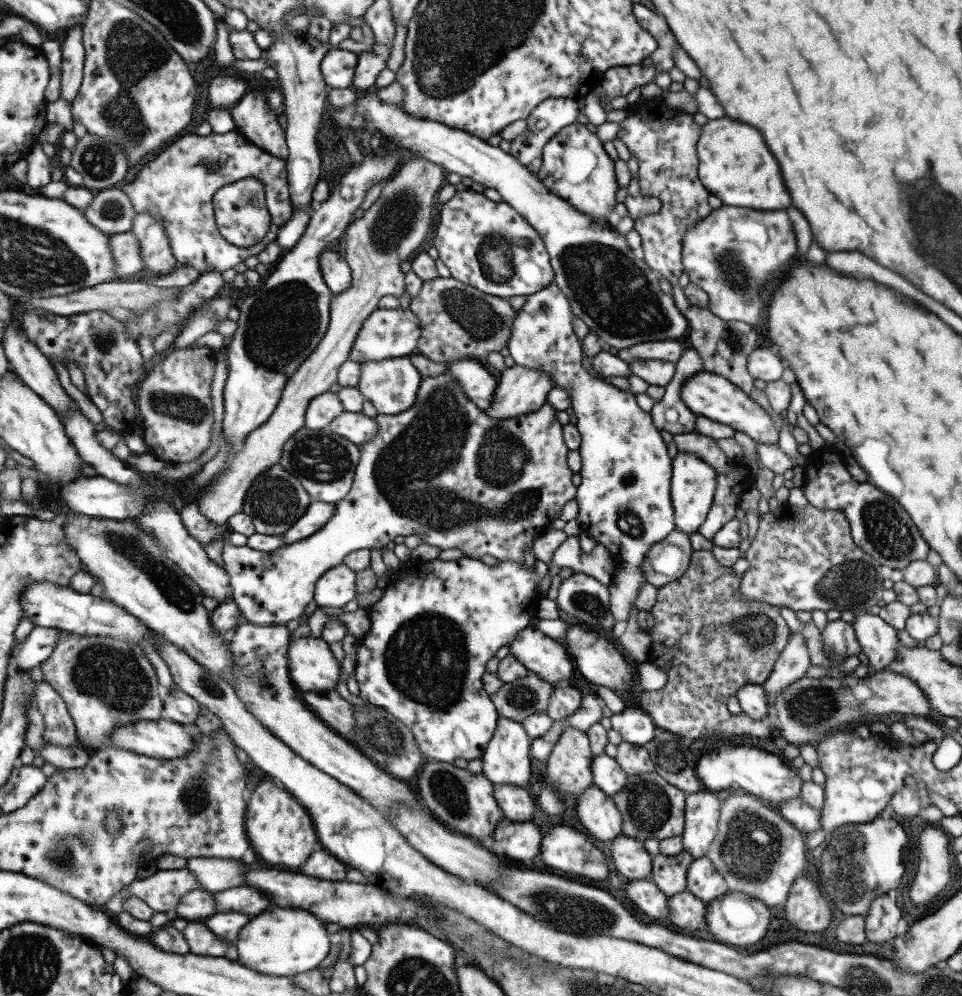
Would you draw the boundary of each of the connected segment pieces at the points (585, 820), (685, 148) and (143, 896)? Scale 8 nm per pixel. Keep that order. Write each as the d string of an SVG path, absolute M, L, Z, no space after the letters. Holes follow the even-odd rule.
M594 785L588 786L583 790L583 794L577 798L575 812L577 812L577 818L581 822L581 826L595 838L603 840L603 844L610 842L612 838L617 835L621 835L621 814L616 809L614 802L611 798Z
M645 99L641 108L631 112L630 117L620 122L616 137L633 154L639 166L638 185L643 196L652 196L660 202L660 209L653 214L642 214L634 221L633 228L641 240L642 260L670 286L677 284L682 273L681 249L684 230L704 219L710 213L706 188L698 179L696 142L700 126L692 115L675 112L659 99ZM655 109L667 110L666 119L646 118Z
M187 867L171 870L157 869L146 878L135 878L127 888L106 904L106 908L116 917L120 912L125 911L126 898L133 895L155 912L173 911L184 894L197 888L196 884L196 876Z

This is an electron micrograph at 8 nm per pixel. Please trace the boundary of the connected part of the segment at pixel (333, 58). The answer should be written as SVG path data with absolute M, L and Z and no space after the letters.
M331 48L320 62L320 72L327 88L352 88L357 54Z

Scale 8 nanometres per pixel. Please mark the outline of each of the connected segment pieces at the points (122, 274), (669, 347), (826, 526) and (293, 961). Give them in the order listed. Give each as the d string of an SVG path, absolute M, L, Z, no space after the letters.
M129 230L110 236L110 245L116 262L119 280L132 279L141 275L142 260L136 236Z
M677 339L658 340L653 342L640 342L629 348L614 351L614 355L624 360L627 364L645 359L655 359L675 362L685 349Z
M782 503L777 507L776 510L772 512L767 512L767 514L760 515L759 526L757 528L757 533L755 533L755 538L751 541L749 548L744 552L744 558L749 563L747 570L742 574L741 581L739 581L739 594L744 597L746 601L761 601L766 602L769 605L776 607L786 606L793 611L805 610L805 612L811 612L812 610L822 610L823 612L827 610L838 610L840 613L845 612L867 612L870 606L877 604L879 599L881 599L881 592L883 591L883 578L879 573L880 564L877 563L869 554L862 552L850 538L850 527L849 523L845 519L845 515L841 512L828 509L817 509L810 504L805 505L803 509L797 507L789 506L787 503Z
M271 906L251 917L249 922L238 932L237 938L233 942L238 954L236 961L249 970L275 977L292 977L307 972L318 966L328 955L332 938L327 933L325 925L314 914L302 908Z

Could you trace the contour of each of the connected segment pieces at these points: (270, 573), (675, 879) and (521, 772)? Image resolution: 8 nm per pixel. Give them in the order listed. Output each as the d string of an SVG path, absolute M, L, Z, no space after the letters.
M446 372L423 377L416 392L415 402L403 412L395 415L377 414L374 419L378 426L378 433L366 444L359 444L359 460L355 465L352 483L347 494L335 503L335 513L319 528L317 532L303 538L293 544L283 546L271 553L252 550L247 546L231 546L228 542L221 550L221 561L223 570L229 577L229 587L231 587L232 601L238 606L243 622L253 623L257 626L283 625L286 622L299 618L303 615L303 609L313 600L314 583L331 567L342 564L343 558L348 553L361 549L382 549L396 536L417 536L421 542L435 546L440 551L455 548L462 552L463 558L480 560L481 555L489 555L497 561L511 560L511 562L522 562L524 551L532 550L534 540L539 537L551 522L558 518L563 504L567 500L574 498L576 486L571 483L571 475L574 472L569 470L566 463L568 448L564 445L562 437L562 425L555 420L554 414L557 410L550 404L543 404L535 412L522 414L513 418L491 418L480 408L477 408L460 389L458 382Z
M681 849L674 855L652 855L650 879L666 896L686 890L686 870L694 858Z
M497 717L497 724L493 736L486 744L486 749L481 755L481 774L492 784L512 784L525 788L531 776L531 760L528 751L531 739L526 735L521 723L510 718Z

